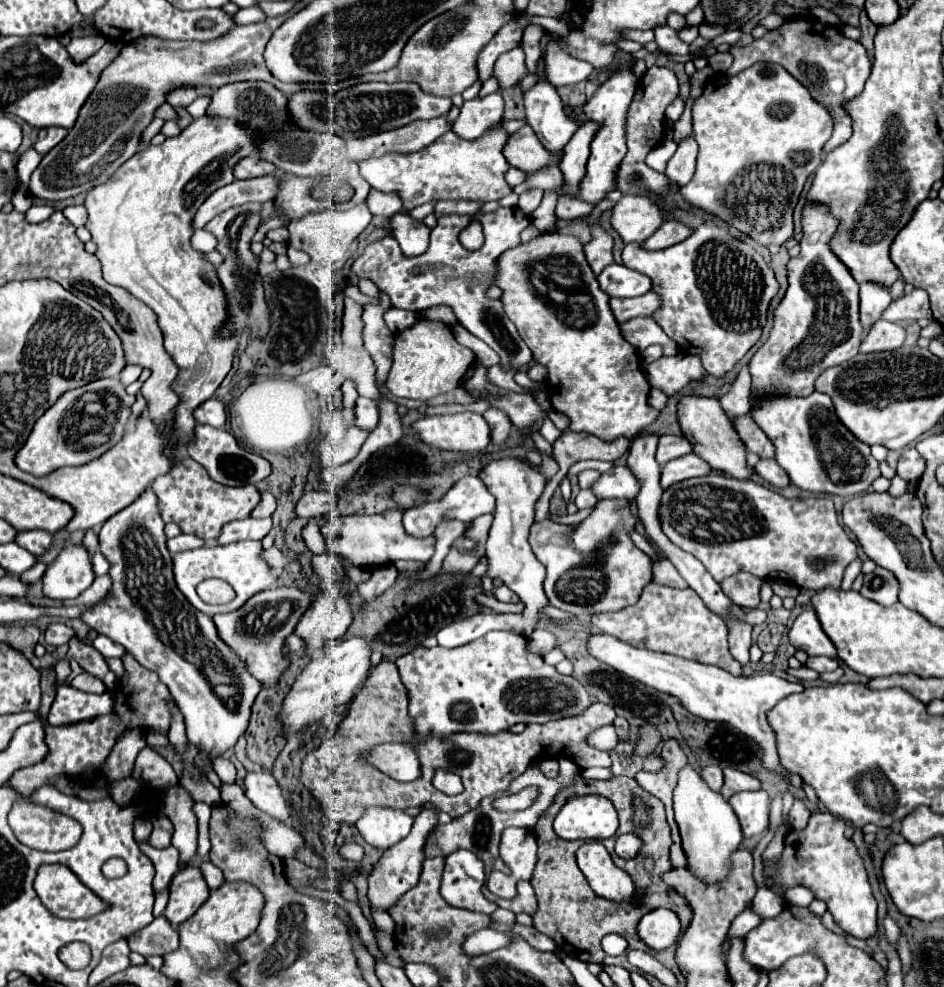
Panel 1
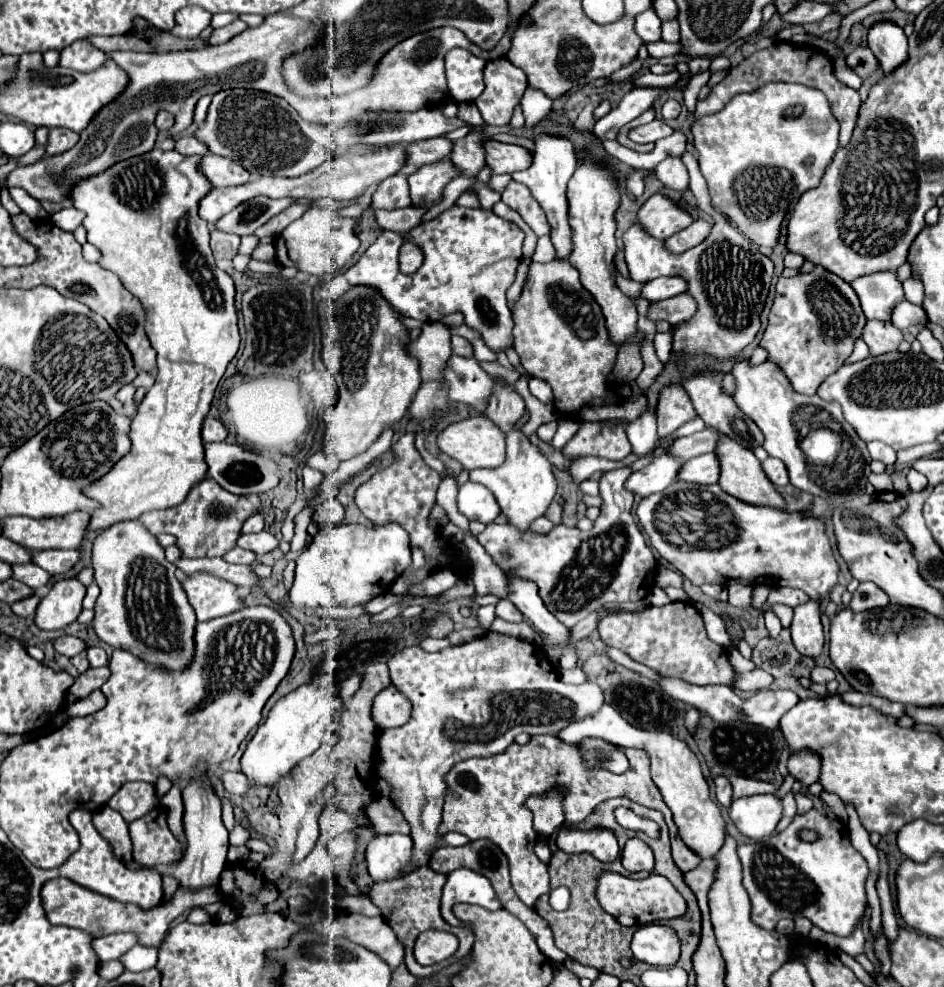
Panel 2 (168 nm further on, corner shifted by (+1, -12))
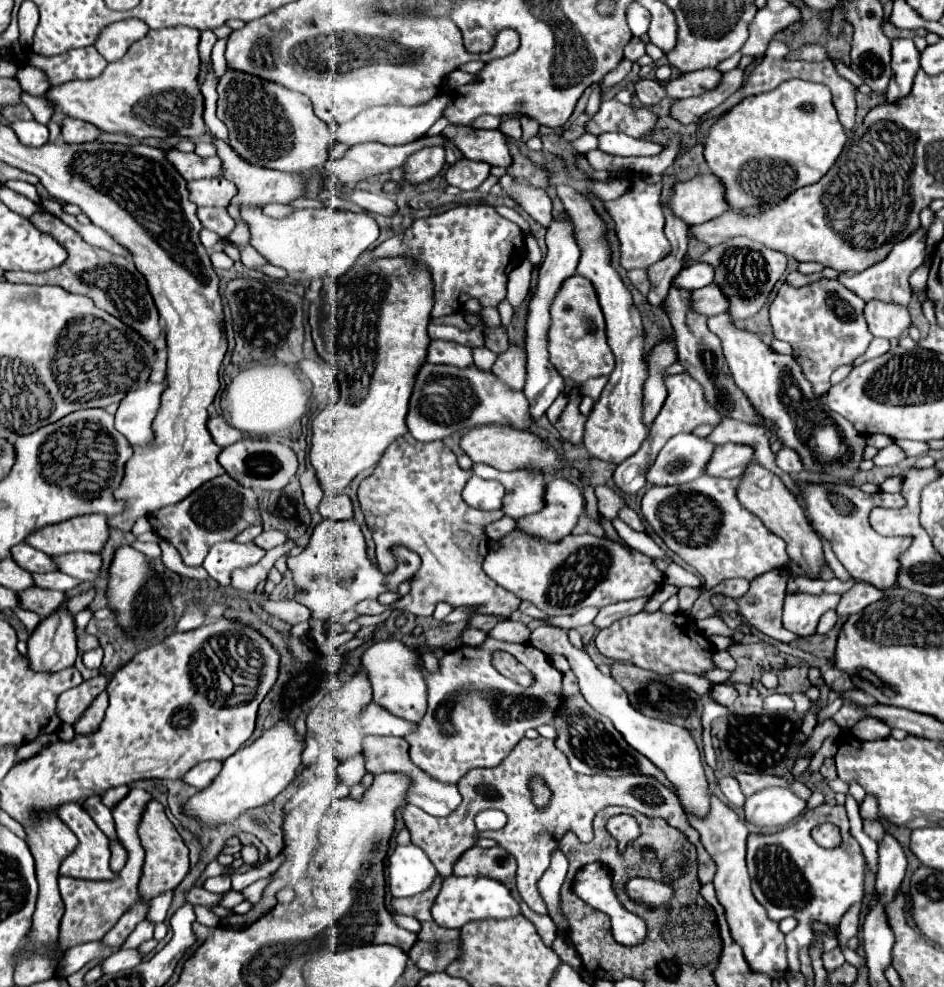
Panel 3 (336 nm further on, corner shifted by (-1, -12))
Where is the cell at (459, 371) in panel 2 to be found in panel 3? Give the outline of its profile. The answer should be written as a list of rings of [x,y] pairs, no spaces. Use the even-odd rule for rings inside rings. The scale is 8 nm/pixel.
[[[431,340],[427,348],[427,362],[431,364],[453,364],[459,368],[471,366],[471,348],[457,344],[457,342],[447,342],[447,340]]]

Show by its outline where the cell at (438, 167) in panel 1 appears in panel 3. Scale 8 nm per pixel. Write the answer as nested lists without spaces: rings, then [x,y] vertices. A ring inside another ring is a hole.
[[[509,174],[501,177],[498,183],[507,192],[507,196],[511,196],[517,204],[521,204],[525,208],[525,212],[531,218],[535,218],[541,226],[549,226],[549,222],[551,222],[551,200],[549,200],[545,190],[517,184]]]

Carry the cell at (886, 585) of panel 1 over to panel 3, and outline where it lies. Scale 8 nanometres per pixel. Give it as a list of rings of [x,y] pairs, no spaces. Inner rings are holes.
[[[855,582],[851,586],[851,590],[841,594],[841,600],[839,600],[835,612],[837,612],[837,616],[851,616],[881,598],[883,598],[883,592],[877,590],[875,586],[865,584],[865,582]]]

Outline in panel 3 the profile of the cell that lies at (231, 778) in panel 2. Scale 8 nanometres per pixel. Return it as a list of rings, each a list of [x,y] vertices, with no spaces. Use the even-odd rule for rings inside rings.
[[[205,760],[203,764],[195,764],[195,768],[185,772],[183,782],[189,786],[195,786],[197,790],[203,790],[207,784],[211,784],[211,780],[219,774],[219,770],[221,770],[221,762]]]

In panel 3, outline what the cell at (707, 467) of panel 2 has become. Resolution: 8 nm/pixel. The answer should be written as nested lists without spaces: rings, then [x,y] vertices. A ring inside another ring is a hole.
[[[723,444],[715,450],[711,462],[707,464],[707,474],[719,478],[739,478],[753,462],[753,452],[755,450],[747,444]]]

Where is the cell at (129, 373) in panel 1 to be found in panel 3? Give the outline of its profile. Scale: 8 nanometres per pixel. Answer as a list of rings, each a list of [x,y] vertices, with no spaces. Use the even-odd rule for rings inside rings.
[[[147,382],[139,390],[129,392],[117,412],[115,428],[129,440],[131,446],[147,446],[153,440],[153,420],[159,412],[159,398],[165,392],[167,384]]]

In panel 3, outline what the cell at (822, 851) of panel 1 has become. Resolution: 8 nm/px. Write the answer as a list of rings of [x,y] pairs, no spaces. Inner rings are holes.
[[[821,804],[801,816],[793,826],[787,826],[773,834],[749,834],[747,840],[747,868],[751,876],[751,888],[757,902],[767,910],[769,918],[779,922],[787,916],[799,920],[799,926],[787,934],[789,966],[799,968],[797,948],[809,944],[811,924],[823,922],[837,926],[841,916],[855,904],[863,900],[865,882],[865,856],[857,840],[849,834],[849,820],[845,806]],[[819,822],[833,822],[841,828],[843,844],[835,850],[821,848],[813,838],[811,830]]]

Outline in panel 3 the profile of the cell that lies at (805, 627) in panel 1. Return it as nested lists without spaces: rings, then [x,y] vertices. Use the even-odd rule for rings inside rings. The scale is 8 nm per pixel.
[[[787,594],[783,602],[783,626],[797,636],[811,636],[815,634],[819,618],[835,608],[839,602],[839,594]]]

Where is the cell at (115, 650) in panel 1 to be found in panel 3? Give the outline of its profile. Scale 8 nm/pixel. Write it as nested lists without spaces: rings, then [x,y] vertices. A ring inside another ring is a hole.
[[[95,648],[83,654],[85,668],[101,668],[101,660],[103,660],[103,648]]]

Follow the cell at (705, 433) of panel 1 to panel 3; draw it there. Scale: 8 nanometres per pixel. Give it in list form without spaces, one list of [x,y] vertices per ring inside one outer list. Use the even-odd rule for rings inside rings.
[[[749,464],[747,470],[743,472],[737,496],[739,496],[739,502],[749,512],[759,516],[771,532],[775,532],[779,538],[783,538],[787,542],[787,554],[791,560],[791,566],[789,566],[791,576],[817,578],[821,574],[821,570],[827,566],[827,560],[823,556],[821,538],[811,528],[811,524],[807,522],[805,510],[799,506],[797,498],[787,490],[787,486],[779,480],[779,476],[775,476],[773,472],[765,470],[759,464]]]

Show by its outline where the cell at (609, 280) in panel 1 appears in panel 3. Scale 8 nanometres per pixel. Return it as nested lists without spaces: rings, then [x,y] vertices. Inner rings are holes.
[[[699,262],[699,264],[693,264],[691,268],[683,268],[679,276],[675,276],[675,286],[697,290],[711,284],[713,278],[715,278],[715,268],[711,268],[711,264]]]

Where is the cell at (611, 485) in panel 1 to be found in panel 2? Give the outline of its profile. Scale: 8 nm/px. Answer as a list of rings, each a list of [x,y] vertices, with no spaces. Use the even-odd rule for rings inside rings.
[[[665,452],[659,458],[655,458],[649,466],[645,466],[643,470],[633,472],[625,480],[625,490],[633,492],[639,498],[651,496],[653,492],[661,492],[671,482],[675,482],[679,468],[681,468],[681,462]]]

